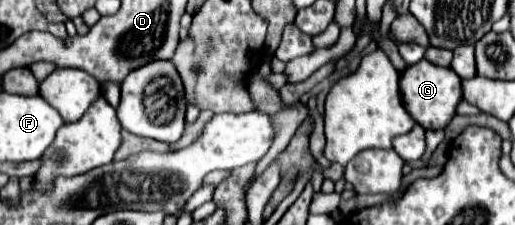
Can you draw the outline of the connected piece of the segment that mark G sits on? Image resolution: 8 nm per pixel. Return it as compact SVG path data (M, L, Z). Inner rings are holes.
M422 59L416 65L408 65L400 73L400 91L402 91L404 105L408 113L412 115L412 119L420 127L436 131L436 129L444 129L456 115L456 107L462 101L462 79L458 79L458 75L454 75L452 69L438 67Z

